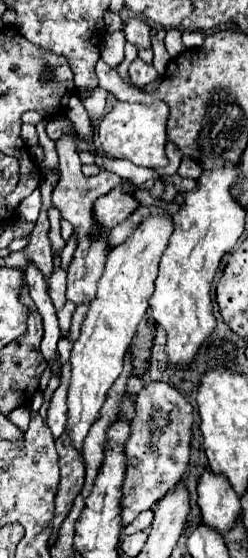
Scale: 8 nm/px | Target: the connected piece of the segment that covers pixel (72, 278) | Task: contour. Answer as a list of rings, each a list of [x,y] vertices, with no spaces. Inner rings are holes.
[[[64,135],[56,141],[56,151],[60,157],[60,181],[54,189],[52,201],[58,207],[62,219],[70,221],[74,225],[74,231],[78,233],[78,243],[76,243],[76,251],[74,251],[74,259],[70,263],[68,269],[68,289],[66,289],[66,299],[72,301],[74,305],[82,305],[82,303],[92,303],[96,299],[96,285],[102,277],[108,253],[112,251],[110,243],[108,243],[108,233],[110,229],[100,227],[100,223],[96,221],[92,209],[94,209],[94,201],[98,197],[102,197],[104,193],[112,191],[114,187],[120,185],[120,177],[110,173],[110,171],[100,171],[96,177],[86,177],[82,175],[80,167],[80,157],[76,153],[76,145],[74,145],[74,135]]]

